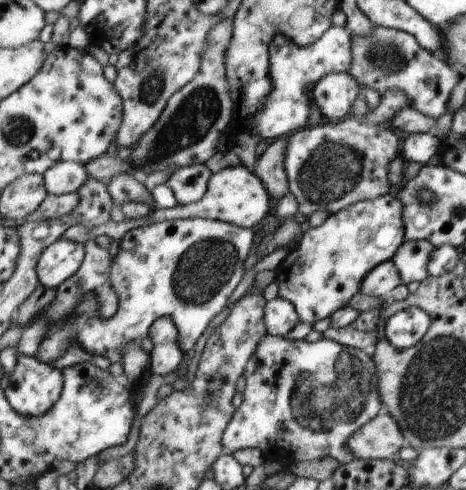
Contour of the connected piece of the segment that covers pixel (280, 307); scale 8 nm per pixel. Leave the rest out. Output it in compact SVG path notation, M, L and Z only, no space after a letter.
M277 297L270 300L265 307L265 324L268 334L286 337L301 322L295 304L286 298Z

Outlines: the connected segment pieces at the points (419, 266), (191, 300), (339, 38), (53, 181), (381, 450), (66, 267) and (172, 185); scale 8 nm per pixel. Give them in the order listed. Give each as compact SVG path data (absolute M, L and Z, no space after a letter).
M415 240L415 242L402 242L399 250L391 258L401 284L407 285L408 282L421 282L427 279L425 272L425 262L431 252L431 244L426 240Z
M191 218L173 219L165 222L151 223L126 232L120 239L119 254L112 262L110 280L113 288L119 296L119 308L117 314L111 318L101 318L99 312L100 304L95 292L89 292L81 304L75 308L73 316L67 316L65 320L57 320L53 326L47 328L45 340L41 340L37 360L45 364L54 364L65 356L65 352L73 346L79 344L83 350L89 354L96 354L107 358L111 363L123 362L123 352L125 348L136 340L139 346L151 354L155 348L152 339L152 324L156 320L169 317L177 326L180 332L180 346L184 352L191 352L199 338L207 332L211 322L225 310L229 304L231 294L239 286L239 282L245 276L245 262L251 254L255 244L255 230L243 228L236 224L231 224L222 220Z
M334 24L314 44L300 47L294 40L283 39L277 36L271 49L271 76L273 92L268 96L265 106L253 116L253 128L248 132L261 140L280 139L290 136L296 131L305 128L311 120L313 112L314 90L317 84L331 72L349 73L353 66L353 37L348 27Z
M60 161L45 172L45 182L48 192L63 195L80 192L81 186L87 182L90 174L86 165L75 161Z
M383 407L375 418L353 432L349 449L359 460L392 459L404 446L400 426Z
M60 238L41 255L37 265L39 283L57 289L77 274L85 257L85 243Z
M205 163L179 167L166 186L173 192L177 204L185 206L199 202L205 196L211 175Z

